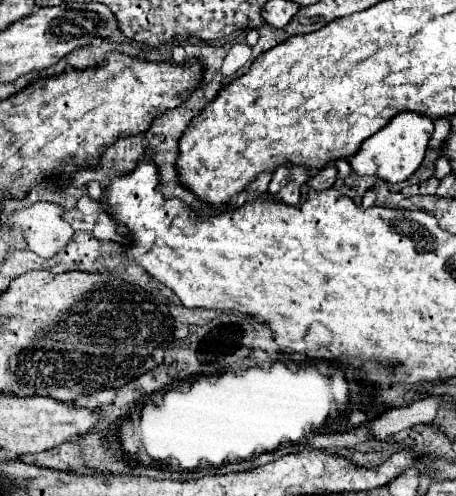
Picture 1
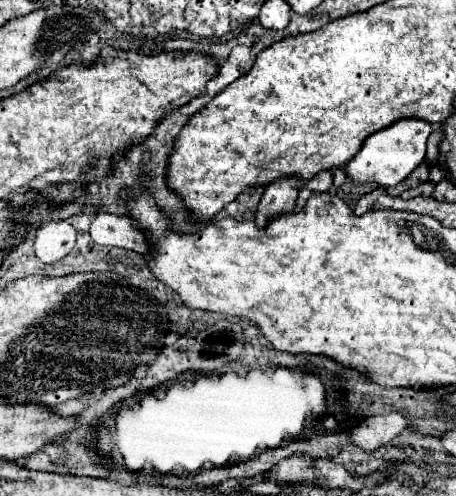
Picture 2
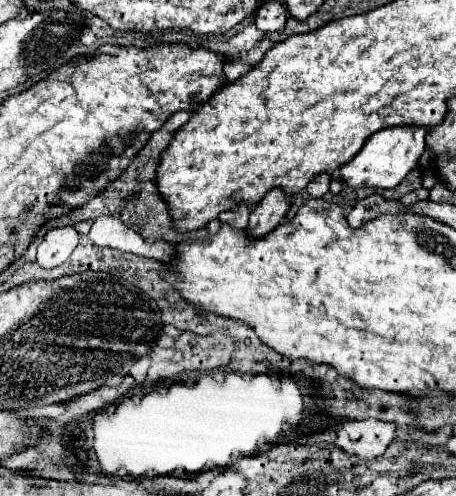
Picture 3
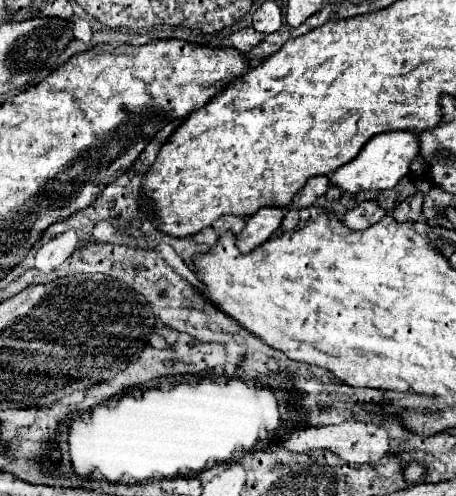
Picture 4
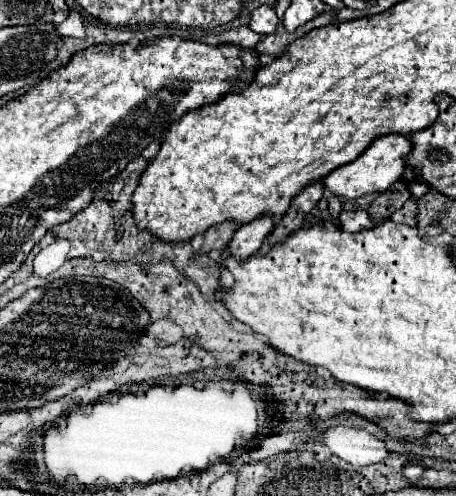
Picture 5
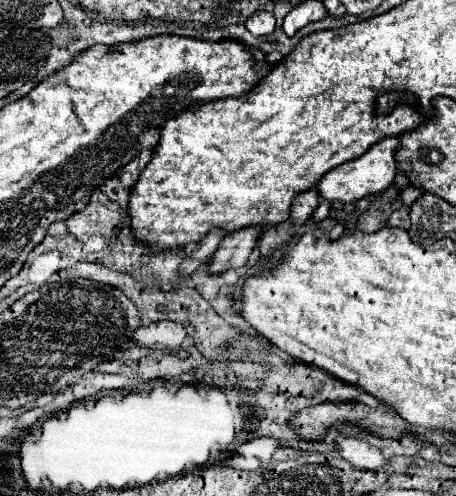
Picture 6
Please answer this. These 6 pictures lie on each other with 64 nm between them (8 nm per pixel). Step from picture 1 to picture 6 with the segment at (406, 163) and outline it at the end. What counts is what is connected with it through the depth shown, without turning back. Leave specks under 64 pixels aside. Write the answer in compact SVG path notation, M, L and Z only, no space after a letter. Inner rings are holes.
M384 138L380 142L376 142L368 152L364 152L364 156L352 160L352 162L346 162L342 166L336 166L332 168L318 184L318 192L320 196L324 196L326 200L330 202L354 202L354 200L360 200L368 194L378 194L378 192L384 192L396 178L396 150L400 148L400 138Z

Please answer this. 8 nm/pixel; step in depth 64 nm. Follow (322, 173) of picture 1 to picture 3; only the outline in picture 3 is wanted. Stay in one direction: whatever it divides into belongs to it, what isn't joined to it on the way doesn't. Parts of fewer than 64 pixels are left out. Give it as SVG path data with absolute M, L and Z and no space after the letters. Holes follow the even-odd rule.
M320 174L320 176L314 176L314 180L306 186L310 198L322 198L330 188L330 174Z

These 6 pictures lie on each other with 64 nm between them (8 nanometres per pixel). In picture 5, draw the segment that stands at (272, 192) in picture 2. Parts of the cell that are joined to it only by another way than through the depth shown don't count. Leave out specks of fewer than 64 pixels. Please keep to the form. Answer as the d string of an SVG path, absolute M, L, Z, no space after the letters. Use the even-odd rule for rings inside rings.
M262 214L256 220L242 224L232 240L228 242L228 250L238 258L244 260L258 252L266 240L266 236L274 230L274 216L272 214Z

